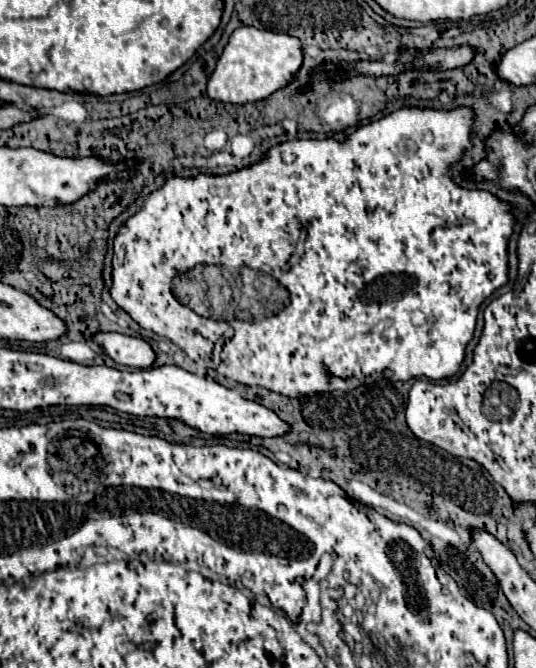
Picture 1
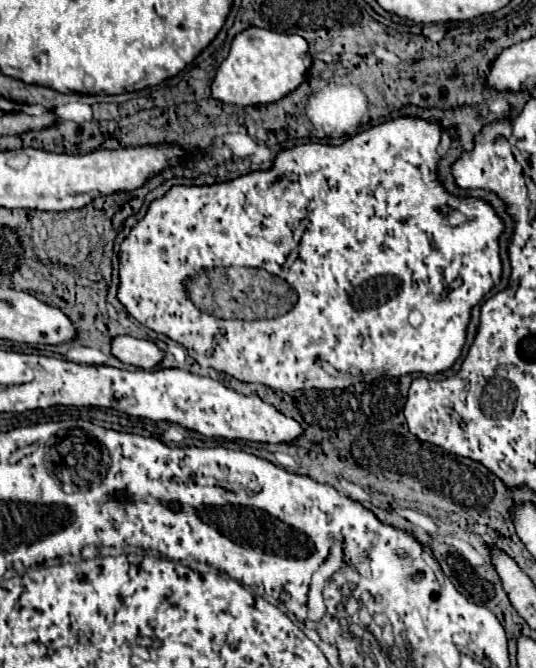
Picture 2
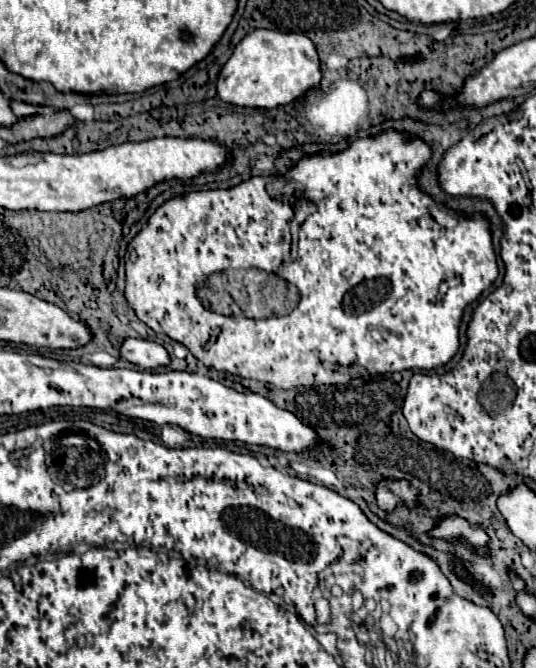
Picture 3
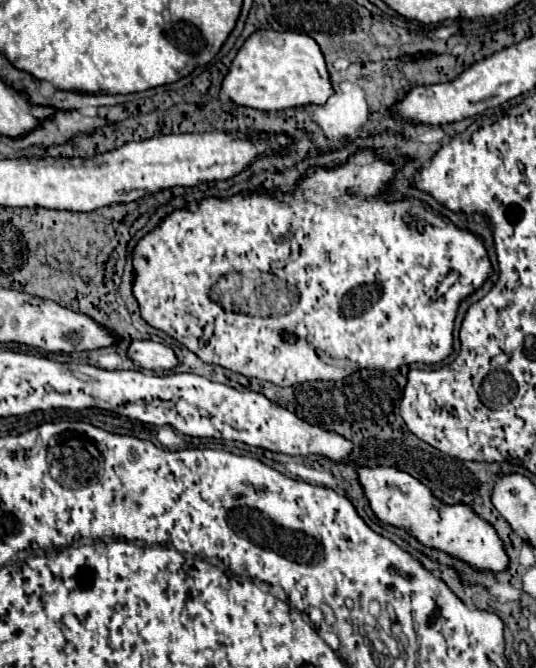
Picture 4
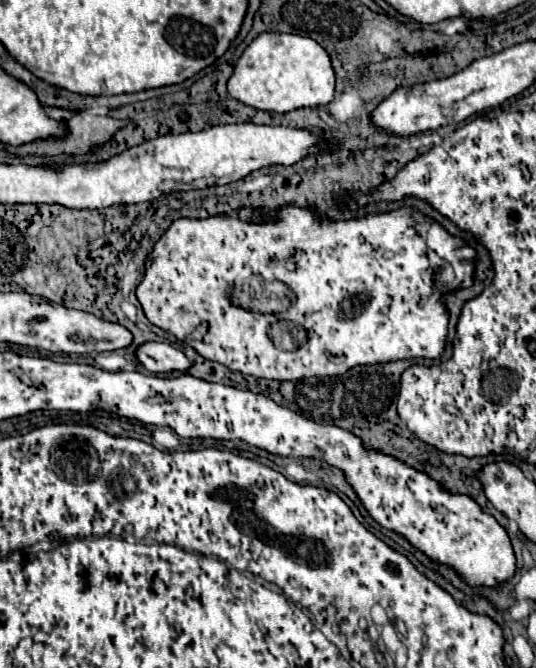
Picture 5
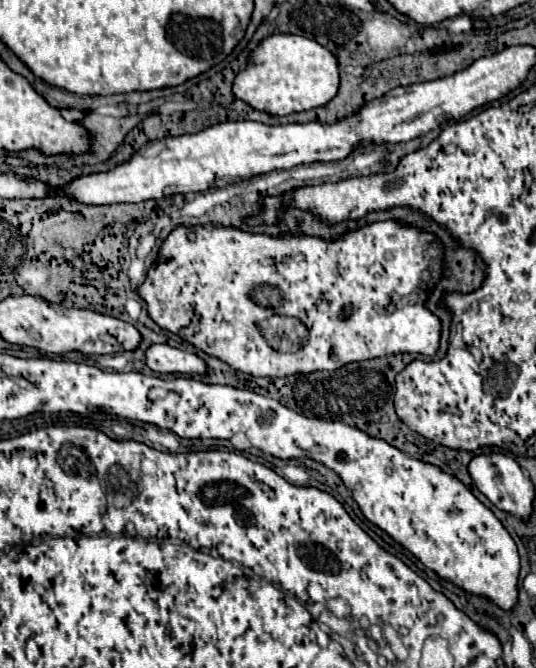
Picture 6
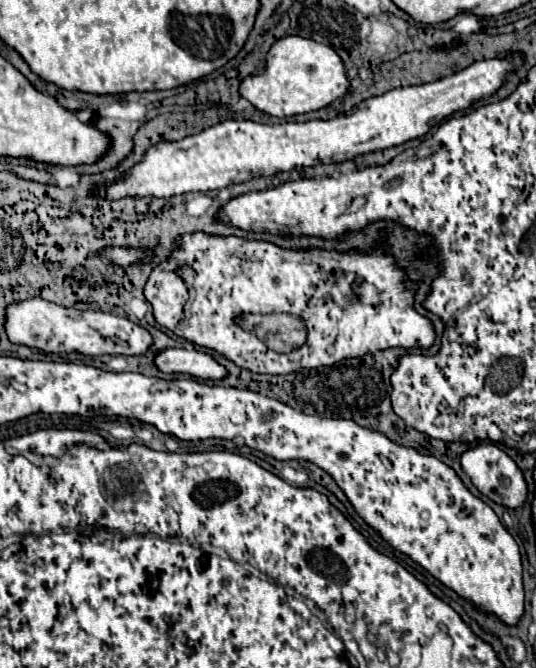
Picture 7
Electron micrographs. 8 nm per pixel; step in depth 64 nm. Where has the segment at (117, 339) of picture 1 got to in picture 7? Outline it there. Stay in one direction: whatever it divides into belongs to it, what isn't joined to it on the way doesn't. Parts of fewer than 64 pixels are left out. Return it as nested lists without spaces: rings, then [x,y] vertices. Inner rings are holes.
[[[166,348],[154,356],[154,364],[166,374],[188,374],[200,380],[220,380],[228,374],[214,358],[194,348]]]

